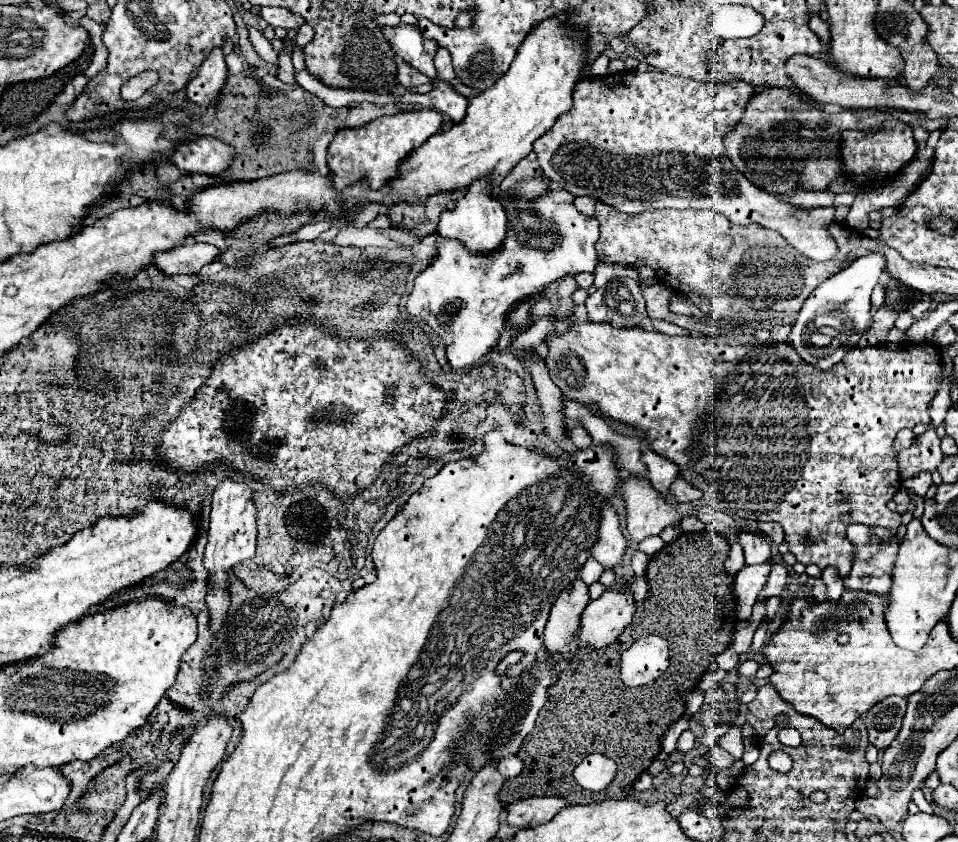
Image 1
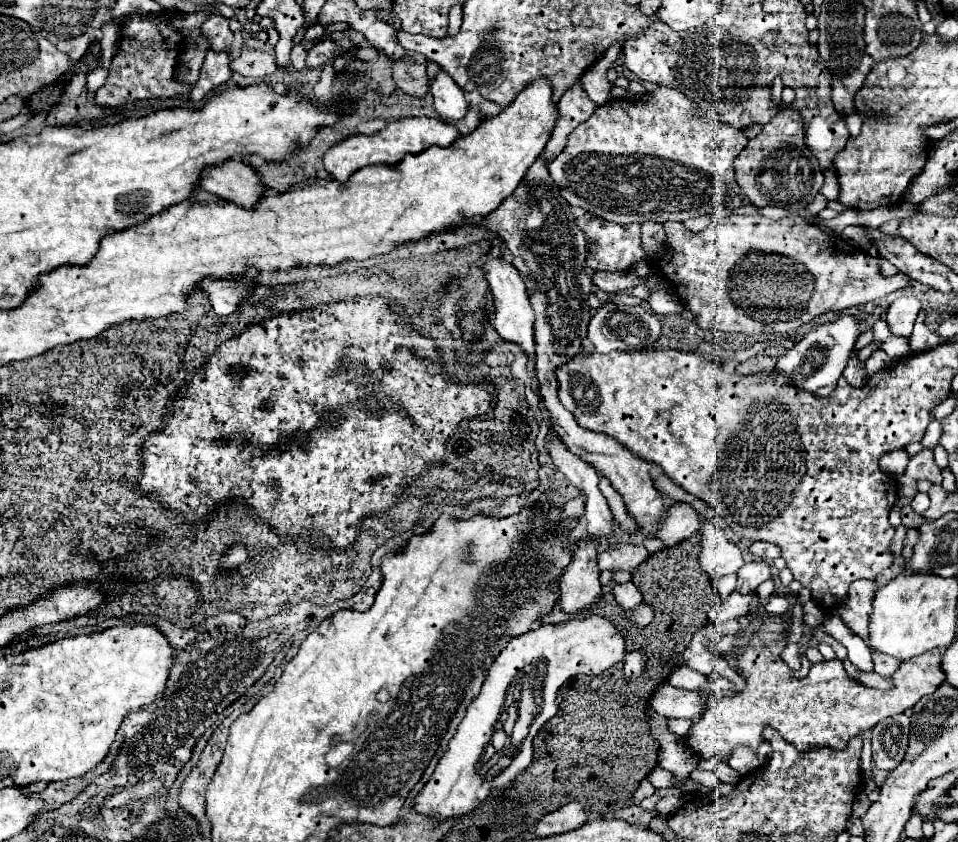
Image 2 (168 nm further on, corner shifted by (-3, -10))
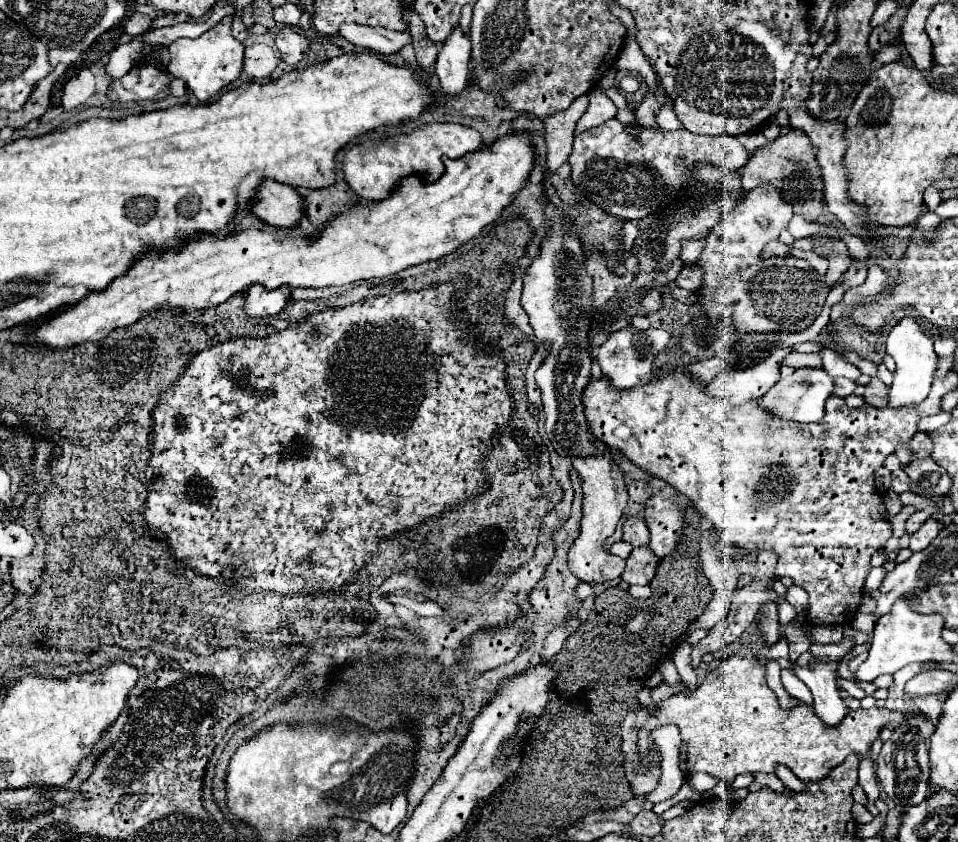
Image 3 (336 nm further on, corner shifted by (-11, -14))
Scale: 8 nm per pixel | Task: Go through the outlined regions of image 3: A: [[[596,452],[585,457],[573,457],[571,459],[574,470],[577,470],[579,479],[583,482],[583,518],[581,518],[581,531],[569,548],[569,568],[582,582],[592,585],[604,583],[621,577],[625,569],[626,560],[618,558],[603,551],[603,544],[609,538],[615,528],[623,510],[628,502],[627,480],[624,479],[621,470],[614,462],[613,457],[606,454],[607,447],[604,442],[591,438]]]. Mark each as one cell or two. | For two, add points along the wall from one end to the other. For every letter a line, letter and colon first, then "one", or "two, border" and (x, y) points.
A: one

